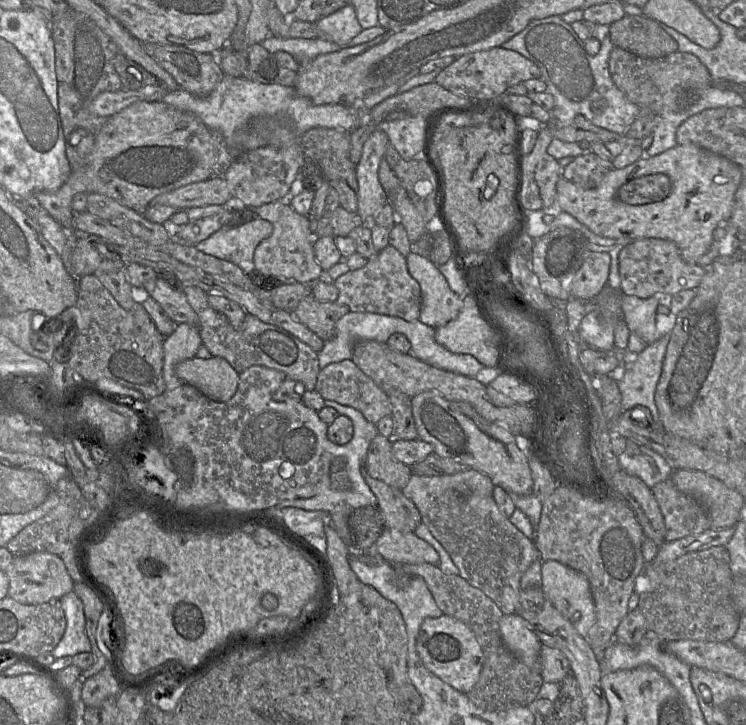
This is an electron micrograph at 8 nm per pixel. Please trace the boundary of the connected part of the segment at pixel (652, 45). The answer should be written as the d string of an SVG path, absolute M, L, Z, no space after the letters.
M625 15L609 25L615 47L642 58L664 58L678 50L678 43L655 20L644 15Z

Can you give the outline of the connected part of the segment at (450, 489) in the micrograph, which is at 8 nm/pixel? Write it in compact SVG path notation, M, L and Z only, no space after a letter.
M474 469L443 476L419 476L412 474L401 490L410 499L435 539L444 547L459 570L459 576L471 586L480 589L502 611L503 615L516 613L520 593L520 580L530 565L540 559L540 553L532 539L528 539L499 510L494 498L492 480Z

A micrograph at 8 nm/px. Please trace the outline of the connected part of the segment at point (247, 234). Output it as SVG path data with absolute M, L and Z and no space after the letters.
M259 218L235 228L224 225L195 247L205 254L238 265L249 275L254 271L252 263L256 247L272 232L272 224Z

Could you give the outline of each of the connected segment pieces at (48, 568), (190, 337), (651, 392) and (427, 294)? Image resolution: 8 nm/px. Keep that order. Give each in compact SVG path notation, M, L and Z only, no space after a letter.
M33 552L13 556L13 561L5 571L9 579L8 596L22 604L41 604L59 599L73 591L74 581L70 577L63 560L49 552Z
M178 324L176 330L164 338L163 378L166 390L176 389L184 384L176 374L176 365L192 358L209 359L213 355L202 345L197 326Z
M669 334L662 336L652 344L648 344L641 353L628 356L619 372L609 373L609 375L616 374L616 380L622 396L622 412L635 406L644 406L649 409L654 421L660 421L655 403L655 391L661 376L668 342Z
M410 252L406 257L409 274L418 282L421 290L421 309L419 321L434 329L454 320L463 308L463 299L448 285L445 277L429 258Z

